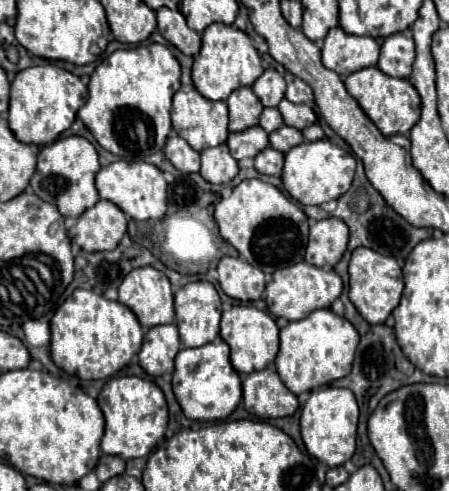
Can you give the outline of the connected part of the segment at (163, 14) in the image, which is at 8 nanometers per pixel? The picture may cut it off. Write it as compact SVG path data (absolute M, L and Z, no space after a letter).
M161 7L157 11L157 29L181 53L191 55L191 57L199 55L201 35L197 31L187 27L185 17L179 11L171 11L167 7Z

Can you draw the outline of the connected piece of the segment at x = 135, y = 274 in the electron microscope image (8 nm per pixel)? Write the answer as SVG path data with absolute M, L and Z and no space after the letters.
M153 267L133 269L119 287L119 303L127 305L143 323L143 329L171 323L173 291L165 273Z

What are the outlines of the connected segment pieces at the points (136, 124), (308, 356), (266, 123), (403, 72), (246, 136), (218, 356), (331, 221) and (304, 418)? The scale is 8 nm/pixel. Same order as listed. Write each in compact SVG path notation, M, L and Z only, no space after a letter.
M151 43L113 51L93 71L89 99L77 111L77 117L105 151L129 161L145 159L165 147L171 131L172 98L181 87L179 79L179 61L165 45Z
M317 309L301 321L287 323L279 333L279 343L279 353L275 357L277 373L285 387L299 395L349 375L359 335L345 317L335 315L331 309Z
M265 107L263 113L261 113L261 117L259 117L259 125L261 125L267 133L275 131L277 127L281 127L281 125L283 125L283 119L281 119L279 109L277 109L277 107Z
M401 33L389 35L381 45L381 57L377 67L391 77L407 79L411 75L411 65L415 61L415 43L413 39L403 37Z
M249 127L239 133L231 133L227 139L227 145L231 143L231 155L241 161L245 157L255 157L259 151L263 151L269 145L269 135L259 127Z
M221 339L195 349L181 349L175 357L173 393L187 419L223 421L241 401L241 379L229 361L229 345Z
M329 217L317 221L309 231L305 261L321 269L331 269L343 257L347 241L349 241L349 229L341 219Z
M325 387L311 391L311 397L301 409L301 437L309 455L327 463L329 467L337 467L349 461L355 451L357 417L359 417L359 407L355 395L349 389Z

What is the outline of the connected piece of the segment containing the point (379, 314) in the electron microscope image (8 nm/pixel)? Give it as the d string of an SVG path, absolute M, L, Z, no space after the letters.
M357 247L351 253L349 261L349 299L361 313L367 323L385 323L391 315L393 307L397 307L403 293L403 277L401 267L393 257L381 255L367 247Z

